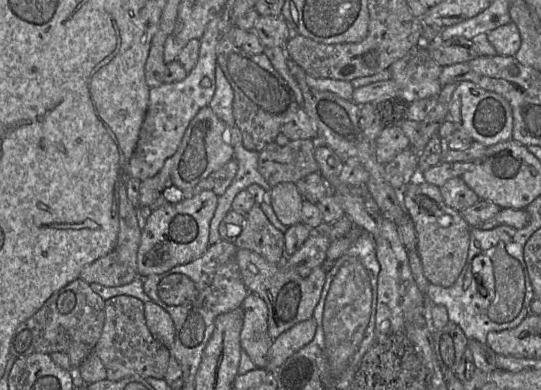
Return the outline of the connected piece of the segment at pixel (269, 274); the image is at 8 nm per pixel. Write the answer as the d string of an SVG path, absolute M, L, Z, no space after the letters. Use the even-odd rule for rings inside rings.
M238 249L236 259L248 291L260 296L268 307L268 333L273 340L298 323L313 317L326 281L327 272L321 266L314 268L307 277L301 277L292 268L269 263L248 249Z

